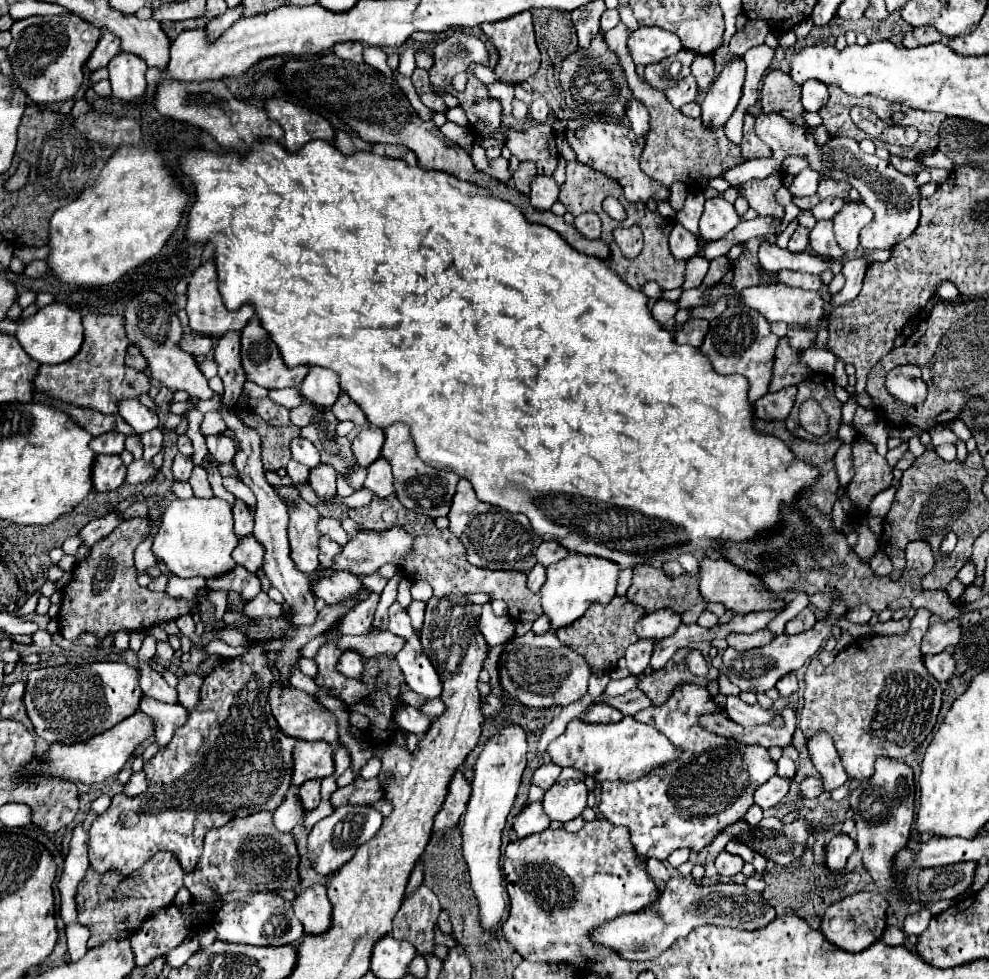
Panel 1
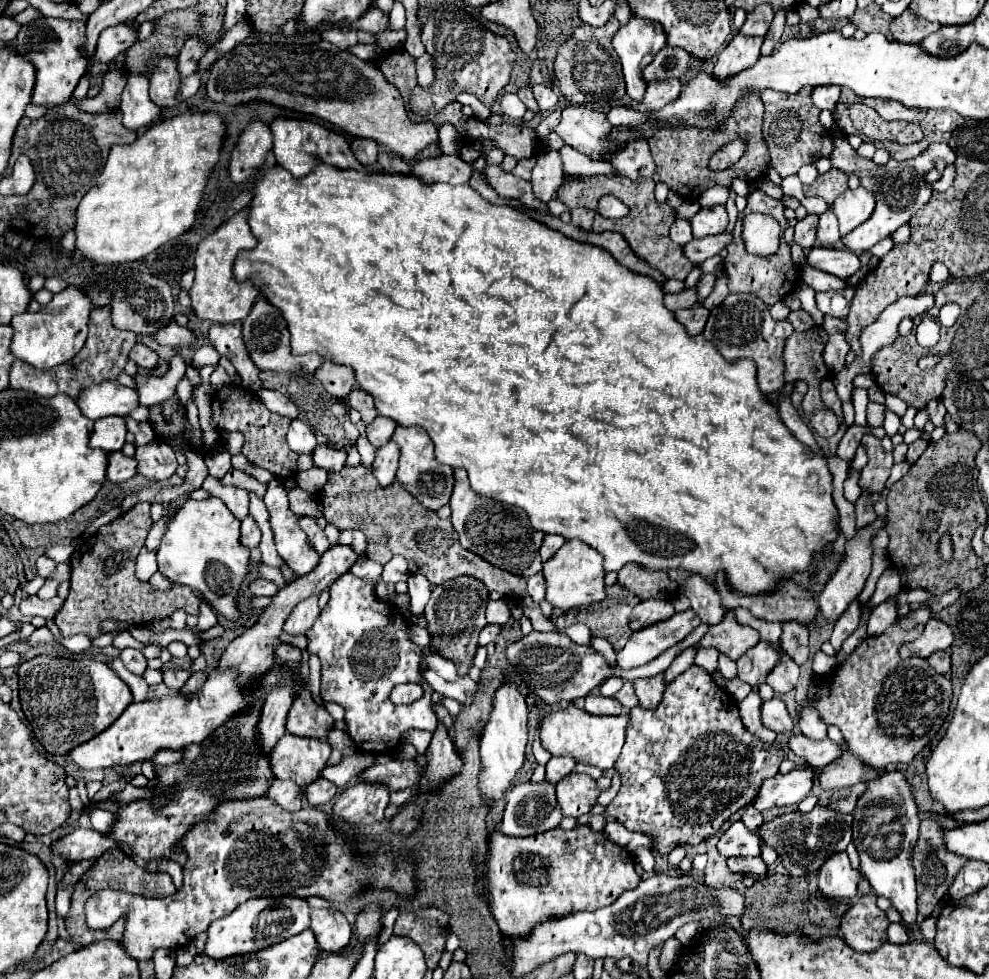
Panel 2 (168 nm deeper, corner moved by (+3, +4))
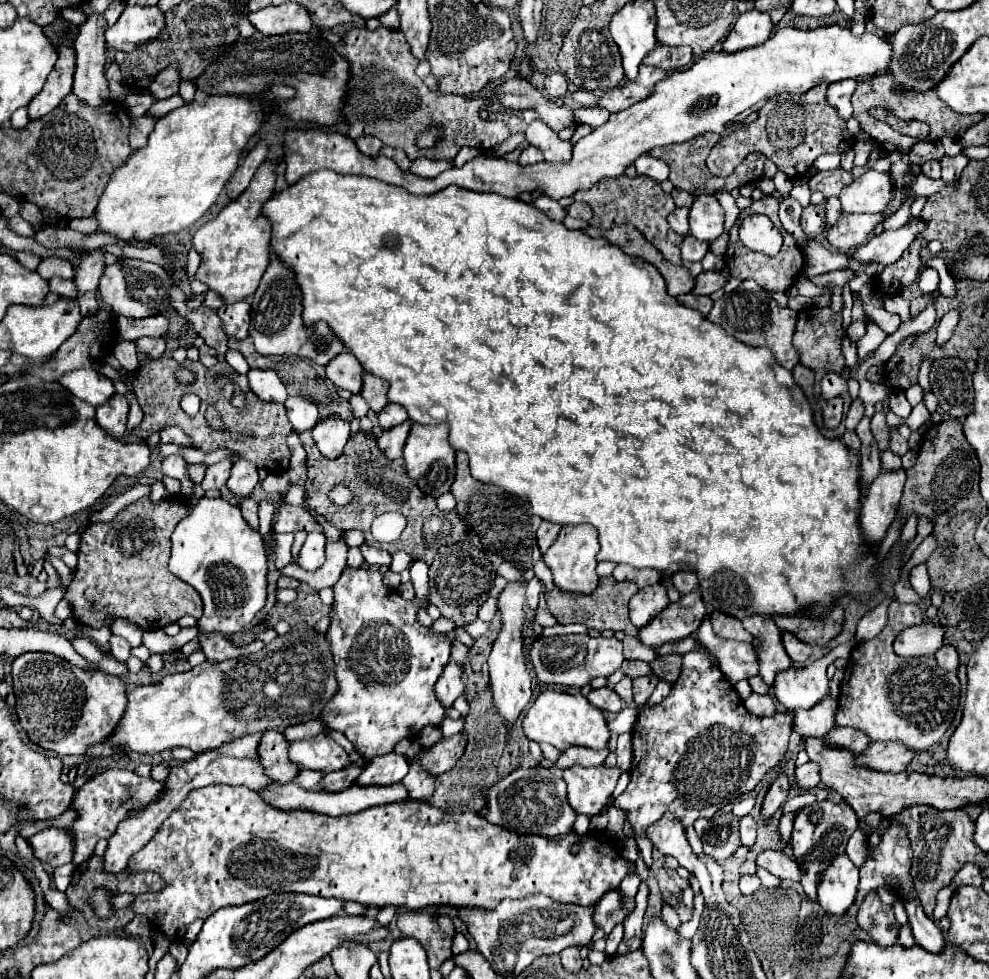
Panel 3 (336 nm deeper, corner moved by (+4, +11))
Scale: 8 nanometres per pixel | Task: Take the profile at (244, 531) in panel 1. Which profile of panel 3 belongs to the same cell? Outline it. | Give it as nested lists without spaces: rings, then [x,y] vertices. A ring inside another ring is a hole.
[[[240,459],[234,463],[232,475],[230,475],[226,485],[232,489],[232,493],[236,497],[244,499],[244,497],[250,497],[250,493],[258,481],[260,481],[258,479],[258,467],[246,459]]]

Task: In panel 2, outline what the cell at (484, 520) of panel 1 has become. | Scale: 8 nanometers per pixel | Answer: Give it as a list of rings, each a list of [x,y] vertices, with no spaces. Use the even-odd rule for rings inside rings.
[[[463,468],[455,470],[455,488],[449,502],[453,514],[451,524],[457,530],[461,538],[461,546],[481,558],[485,558],[489,564],[507,570],[511,574],[529,578],[541,570],[541,558],[539,558],[539,546],[543,542],[543,532],[533,530],[527,514],[521,508],[505,508],[499,502],[493,502],[485,496],[475,494],[469,488],[467,472]]]

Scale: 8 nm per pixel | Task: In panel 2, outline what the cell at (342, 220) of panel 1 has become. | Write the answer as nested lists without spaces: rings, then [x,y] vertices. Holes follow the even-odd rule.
[[[317,160],[317,166],[303,178],[295,178],[291,176],[283,166],[275,164],[275,166],[263,166],[261,168],[261,180],[255,180],[253,184],[253,198],[247,206],[247,224],[253,230],[253,236],[257,238],[257,246],[251,250],[241,250],[237,254],[235,266],[233,266],[233,274],[237,282],[245,282],[245,280],[253,280],[255,276],[255,288],[267,298],[267,302],[271,302],[271,306],[275,306],[277,310],[281,310],[281,316],[287,322],[287,330],[291,334],[291,354],[299,356],[299,354],[307,354],[307,352],[315,352],[323,358],[327,358],[329,362],[335,364],[343,364],[353,368],[355,372],[355,380],[359,384],[361,390],[365,390],[367,394],[373,396],[375,400],[375,408],[381,416],[395,420],[401,426],[421,426],[433,446],[435,446],[435,460],[441,464],[447,464],[451,468],[465,468],[469,474],[469,482],[471,488],[481,494],[487,496],[495,502],[503,502],[509,506],[519,506],[527,512],[531,524],[535,530],[543,532],[543,534],[559,534],[565,540],[581,540],[589,546],[593,546],[599,554],[605,556],[605,570],[607,572],[617,572],[621,570],[625,564],[629,562],[637,562],[641,566],[645,566],[647,570],[669,570],[669,568],[685,568],[689,572],[697,572],[701,576],[705,576],[707,580],[713,580],[715,574],[719,570],[727,572],[727,580],[731,582],[731,586],[735,586],[737,592],[741,594],[759,594],[765,590],[773,590],[775,584],[781,578],[791,578],[791,574],[795,570],[811,570],[813,566],[813,552],[821,552],[825,544],[833,542],[837,532],[835,532],[835,514],[837,508],[833,504],[833,490],[831,490],[831,472],[827,468],[827,462],[819,456],[815,456],[811,450],[807,450],[789,430],[787,426],[781,422],[779,418],[779,410],[777,406],[769,404],[763,396],[763,392],[757,386],[755,380],[755,364],[749,360],[739,360],[739,362],[725,362],[723,356],[715,350],[715,346],[711,346],[709,342],[705,342],[703,336],[687,336],[685,328],[673,318],[673,314],[663,306],[663,292],[657,286],[655,280],[651,280],[649,276],[639,276],[631,270],[627,270],[625,266],[619,266],[615,262],[615,258],[597,246],[587,246],[583,242],[575,242],[563,234],[559,234],[557,230],[551,230],[547,226],[543,226],[541,222],[529,218],[527,214],[509,208],[509,206],[497,206],[491,204],[487,200],[483,200],[479,196],[479,192],[475,192],[469,184],[461,184],[461,186],[451,186],[451,184],[441,184],[441,182],[431,182],[425,184],[419,176],[413,174],[387,174],[387,172],[357,172],[357,170],[339,170],[333,168],[325,162]]]

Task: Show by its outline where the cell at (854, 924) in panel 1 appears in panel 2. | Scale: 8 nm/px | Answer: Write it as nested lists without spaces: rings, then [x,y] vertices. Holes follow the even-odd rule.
[[[863,895],[841,918],[839,930],[843,932],[843,940],[857,952],[873,952],[885,942],[889,920],[877,908],[876,901],[876,895]]]

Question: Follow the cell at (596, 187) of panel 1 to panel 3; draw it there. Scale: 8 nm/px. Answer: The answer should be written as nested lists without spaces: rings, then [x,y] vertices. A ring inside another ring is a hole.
[[[638,175],[636,179],[630,179],[630,177],[602,179],[596,187],[592,187],[590,191],[578,191],[572,199],[586,201],[592,207],[592,211],[594,211],[594,217],[590,219],[592,227],[606,231],[606,229],[612,229],[614,225],[632,223],[666,257],[666,261],[670,261],[672,265],[682,263],[680,243],[684,241],[684,237],[674,233],[666,221],[666,217],[674,211],[674,199],[670,197],[670,193],[662,191],[658,181],[644,177],[644,175]]]

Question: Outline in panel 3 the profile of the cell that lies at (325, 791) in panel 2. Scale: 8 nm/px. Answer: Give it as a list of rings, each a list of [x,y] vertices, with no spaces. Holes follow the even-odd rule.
[[[350,763],[339,771],[333,771],[323,777],[322,783],[325,791],[337,793],[344,791],[356,783],[361,769],[356,763]]]

